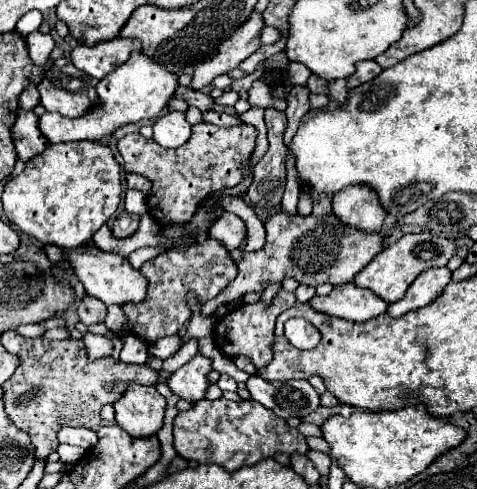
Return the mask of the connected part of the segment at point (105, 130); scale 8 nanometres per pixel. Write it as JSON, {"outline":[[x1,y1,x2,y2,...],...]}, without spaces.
{"outline":[[132,52,128,62,118,66,112,74,102,78,96,86,100,104,92,108,82,118,64,118,54,112,40,116,40,130,48,142,76,142,76,140,100,140,106,134,116,132,126,124,136,124,140,120,154,120,166,108,168,100,176,92,176,74,158,66,144,52]]}

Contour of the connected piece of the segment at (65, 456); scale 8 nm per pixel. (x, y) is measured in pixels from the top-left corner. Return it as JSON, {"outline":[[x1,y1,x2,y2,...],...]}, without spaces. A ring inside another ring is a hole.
{"outline":[[60,444,57,453,60,455,60,461,63,463,69,462,76,464,82,459,82,456,86,454,86,450,68,444]]}

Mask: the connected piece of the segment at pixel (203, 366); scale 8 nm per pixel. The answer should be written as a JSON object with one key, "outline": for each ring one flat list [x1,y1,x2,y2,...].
{"outline":[[198,354,182,368,172,372,172,376,168,378,168,388,182,400,198,402,204,398,204,392,208,388,206,378,208,372,210,372,210,360]]}

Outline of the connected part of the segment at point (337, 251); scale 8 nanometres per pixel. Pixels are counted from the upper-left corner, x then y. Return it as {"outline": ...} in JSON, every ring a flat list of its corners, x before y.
{"outline":[[278,210,276,214,266,218,264,228,264,248,256,252,244,252,242,258,236,260,238,276,224,288,224,292,202,304,204,316,212,316,220,304,230,304,242,298,246,292,262,292,268,284,282,282,284,278,294,278,300,284,308,286,318,286,324,282,340,286,352,282,354,276,384,248,380,232,362,232,340,222,334,214,318,218,314,214,300,216]]}

